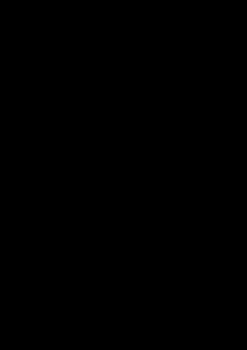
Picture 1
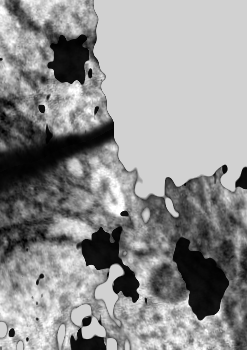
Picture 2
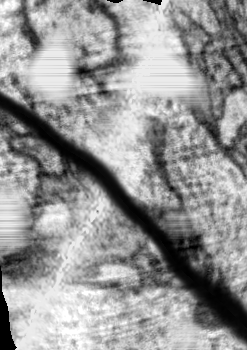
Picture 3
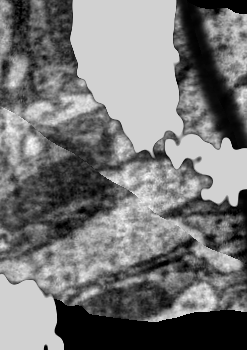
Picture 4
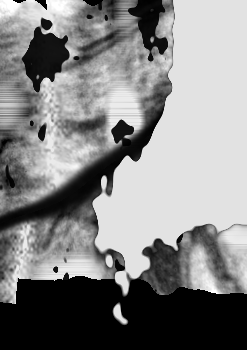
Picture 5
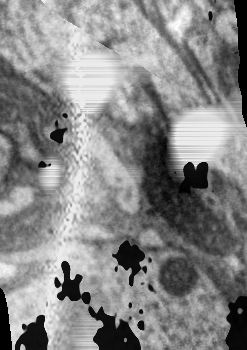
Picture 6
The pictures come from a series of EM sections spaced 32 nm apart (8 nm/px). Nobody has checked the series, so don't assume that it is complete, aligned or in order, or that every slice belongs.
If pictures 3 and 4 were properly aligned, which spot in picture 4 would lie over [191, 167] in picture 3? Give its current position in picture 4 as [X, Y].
[142, 185]

